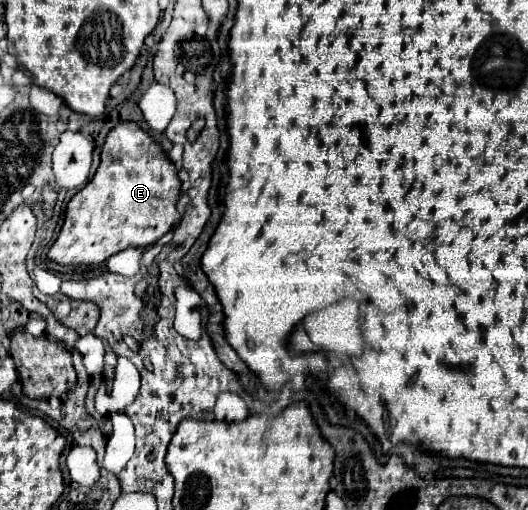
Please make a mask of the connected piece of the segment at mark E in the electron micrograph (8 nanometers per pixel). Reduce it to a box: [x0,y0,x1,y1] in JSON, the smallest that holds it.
[48,121,180,265]

